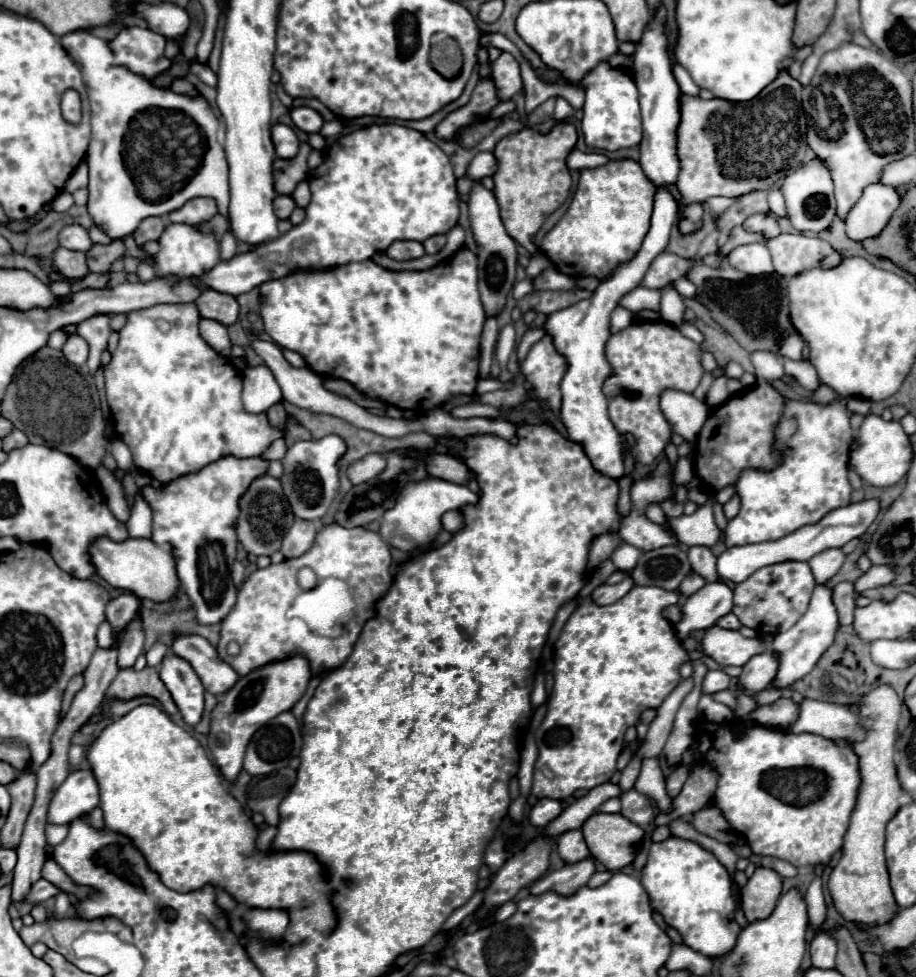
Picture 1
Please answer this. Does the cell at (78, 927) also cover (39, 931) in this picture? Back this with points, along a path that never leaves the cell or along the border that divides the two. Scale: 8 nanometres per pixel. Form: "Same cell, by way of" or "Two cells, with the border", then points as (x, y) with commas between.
Same cell, by way of (59, 929)

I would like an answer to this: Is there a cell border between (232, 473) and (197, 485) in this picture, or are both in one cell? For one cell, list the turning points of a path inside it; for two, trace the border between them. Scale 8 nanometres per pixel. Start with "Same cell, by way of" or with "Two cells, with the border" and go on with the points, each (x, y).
Same cell, by way of (217, 471)

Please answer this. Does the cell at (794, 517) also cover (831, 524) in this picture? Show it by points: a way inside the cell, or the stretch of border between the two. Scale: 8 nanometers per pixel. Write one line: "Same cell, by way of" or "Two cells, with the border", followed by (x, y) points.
Two cells, with the border (787, 536), (790, 533), (795, 533), (798, 529), (804, 528), (806, 525), (815, 525), (828, 513), (841, 507)

